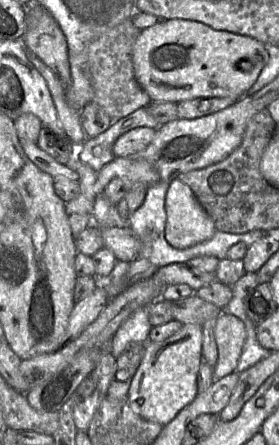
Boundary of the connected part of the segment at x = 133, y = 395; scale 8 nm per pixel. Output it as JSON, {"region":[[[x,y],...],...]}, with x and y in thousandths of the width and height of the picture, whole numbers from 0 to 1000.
{"region":[[[667,728],[620,755],[573,769],[520,771],[516,793],[480,840],[459,883],[470,917],[505,937],[595,955],[713,888],[706,852],[724,813],[728,735],[713,728]]]}

